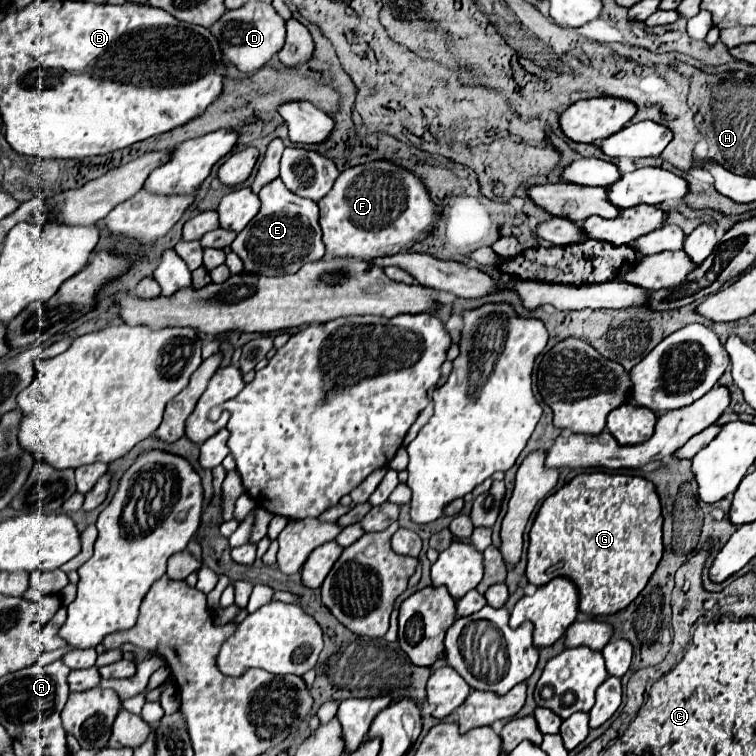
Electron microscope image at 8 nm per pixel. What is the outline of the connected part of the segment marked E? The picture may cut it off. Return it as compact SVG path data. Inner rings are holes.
M281 177L261 187L259 197L261 211L253 217L253 223L247 223L245 231L241 231L231 243L231 249L243 259L245 271L255 275L285 275L295 273L309 261L319 261L325 253L325 247L321 241L321 227L317 223L317 203L289 191Z

